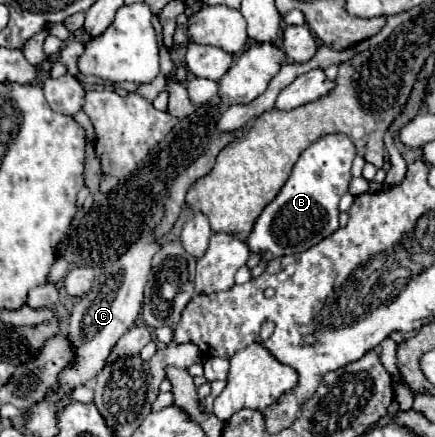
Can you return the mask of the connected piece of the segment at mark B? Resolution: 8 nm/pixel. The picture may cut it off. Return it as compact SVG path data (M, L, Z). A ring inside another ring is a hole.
M341 134L323 136L313 146L309 146L299 156L277 198L257 218L257 224L251 232L253 238L249 238L251 252L287 256L303 252L331 236L339 228L339 198L341 192L347 192L355 154L353 142Z

